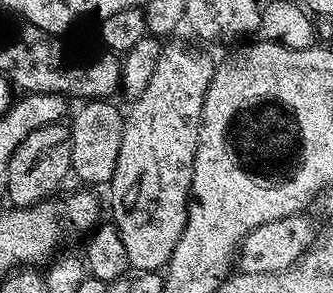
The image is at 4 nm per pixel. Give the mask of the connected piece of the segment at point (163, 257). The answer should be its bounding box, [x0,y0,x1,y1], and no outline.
[109,42,215,272]

